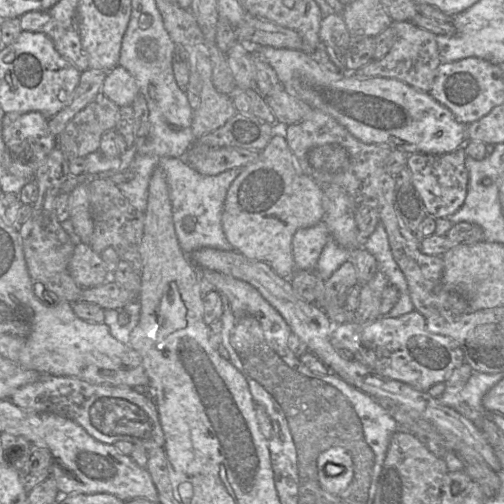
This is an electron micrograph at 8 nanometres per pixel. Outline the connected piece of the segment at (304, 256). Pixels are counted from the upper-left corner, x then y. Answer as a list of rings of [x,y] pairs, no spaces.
[[[324,221],[297,230],[292,239],[295,270],[314,271],[329,239],[330,234]]]

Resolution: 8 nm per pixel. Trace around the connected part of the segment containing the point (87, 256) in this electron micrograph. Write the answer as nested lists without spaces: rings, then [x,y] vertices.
[[[82,242],[74,248],[68,271],[82,289],[102,285],[110,278],[100,255],[95,253],[88,244]]]

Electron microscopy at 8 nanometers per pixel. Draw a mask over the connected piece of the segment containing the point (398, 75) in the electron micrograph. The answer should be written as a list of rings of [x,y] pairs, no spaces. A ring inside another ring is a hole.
[[[411,21],[393,22],[392,28],[394,30],[394,43],[390,51],[383,58],[373,59],[353,73],[359,78],[395,78],[417,90],[429,92],[437,69],[442,64],[436,35],[418,27]]]

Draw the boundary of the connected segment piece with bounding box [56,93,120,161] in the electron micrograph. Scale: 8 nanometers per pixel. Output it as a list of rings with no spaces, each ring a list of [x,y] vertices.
[[[103,93],[98,94],[56,137],[56,146],[68,161],[97,152],[102,135],[115,129],[119,110],[120,107]]]

